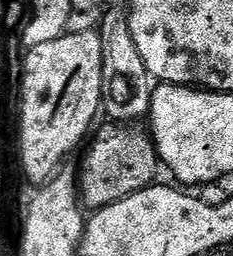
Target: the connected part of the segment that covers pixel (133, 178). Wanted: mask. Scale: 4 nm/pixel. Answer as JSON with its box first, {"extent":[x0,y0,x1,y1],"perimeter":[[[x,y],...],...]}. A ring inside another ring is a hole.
{"extent":[79,122,159,210],"perimeter":[[[105,122],[101,129],[96,129],[98,140],[84,149],[85,157],[81,160],[81,188],[79,196],[83,201],[84,207],[89,210],[105,208],[108,204],[119,202],[139,190],[148,188],[150,184],[158,179],[157,168],[159,169],[159,157],[157,148],[153,144],[148,131],[140,132],[140,127],[126,126],[121,122]]]}

